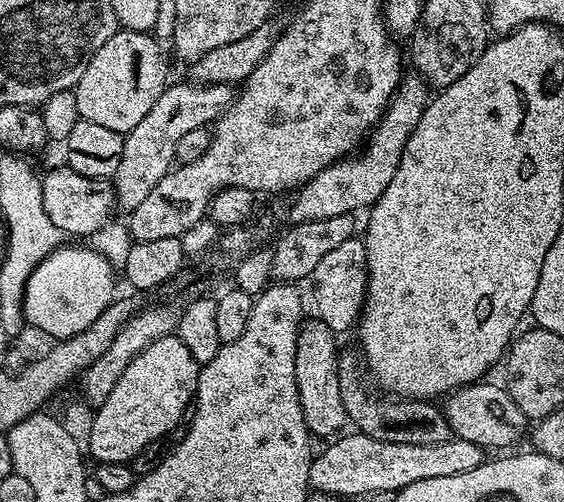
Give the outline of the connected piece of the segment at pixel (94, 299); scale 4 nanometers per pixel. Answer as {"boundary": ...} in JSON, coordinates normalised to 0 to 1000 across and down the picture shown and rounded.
{"boundary":[[[160,490],[149,494],[98,494],[53,546],[39,592],[39,612],[46,645],[67,651],[92,665],[105,681],[121,677],[131,665],[145,665],[207,596],[207,536],[179,502]]]}

